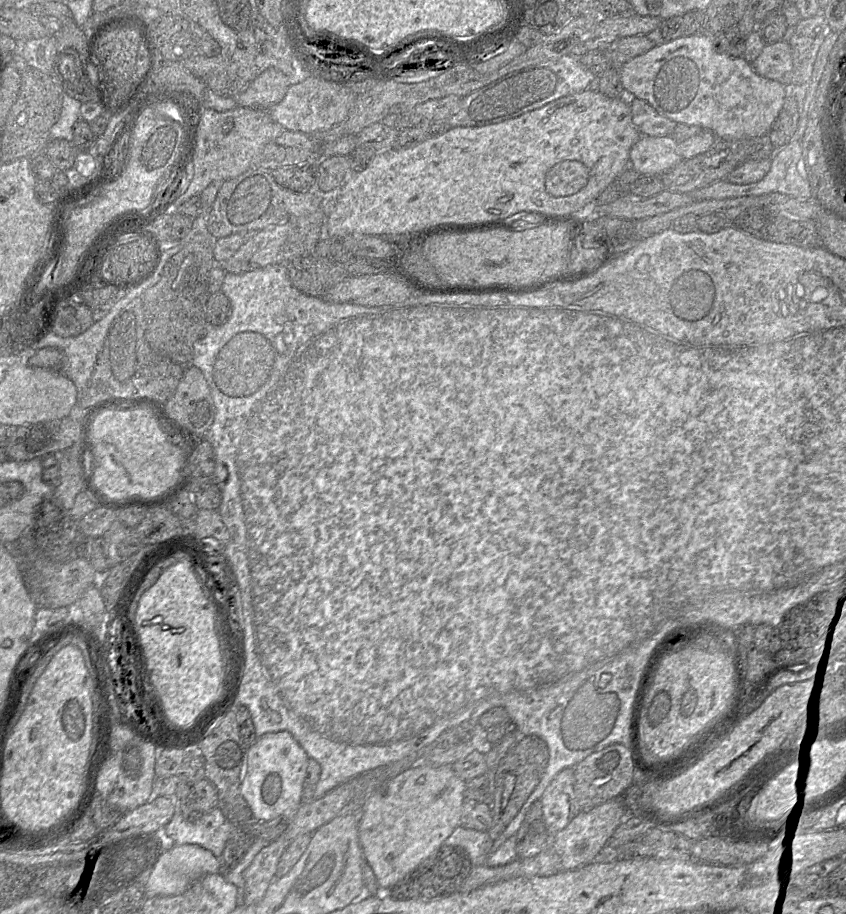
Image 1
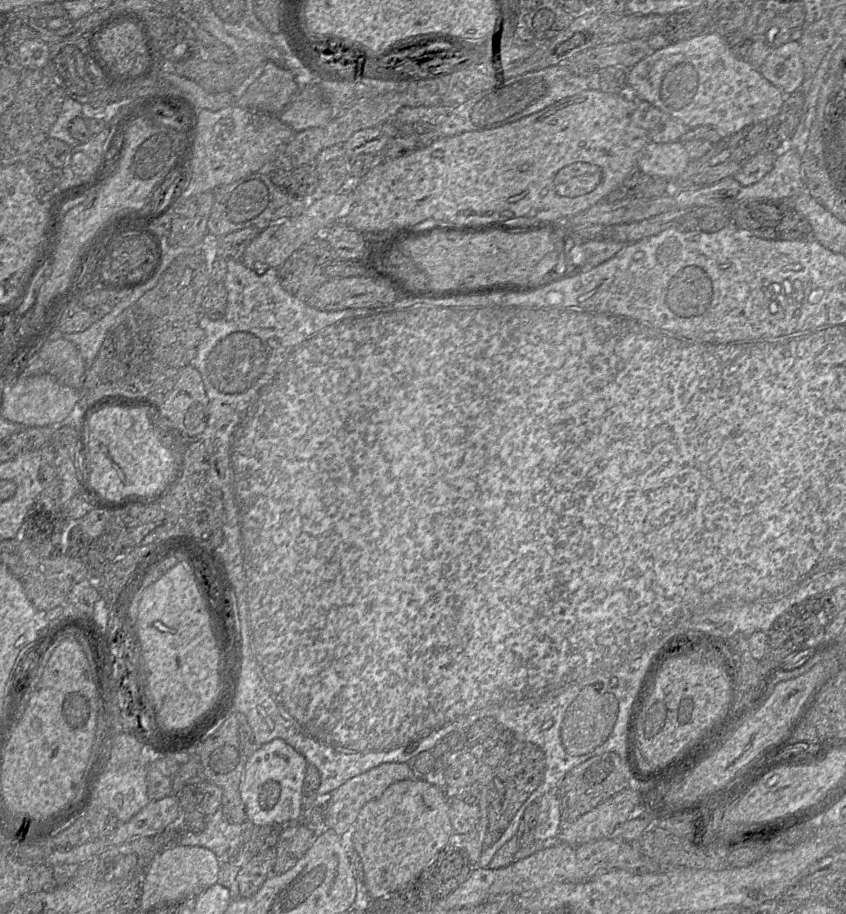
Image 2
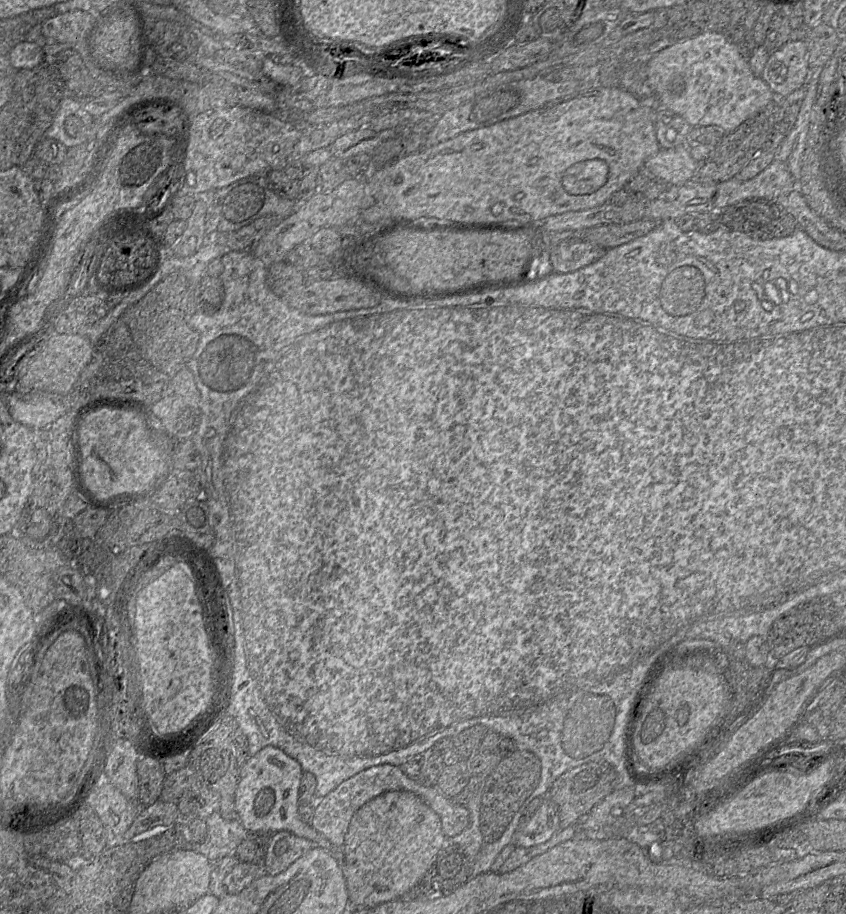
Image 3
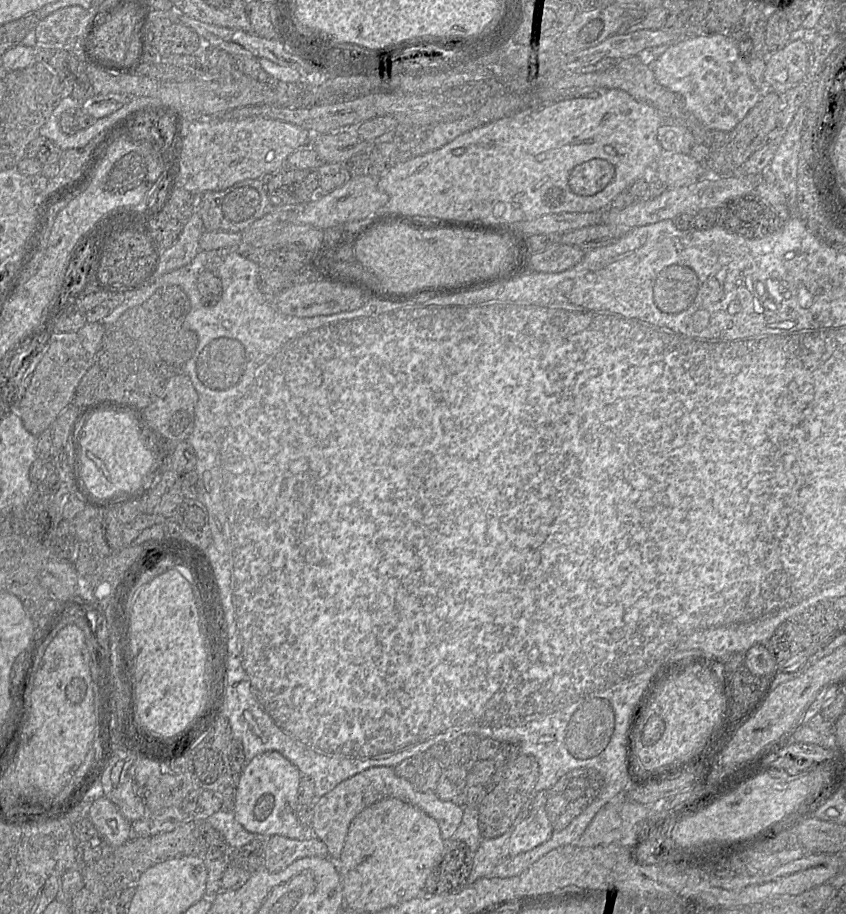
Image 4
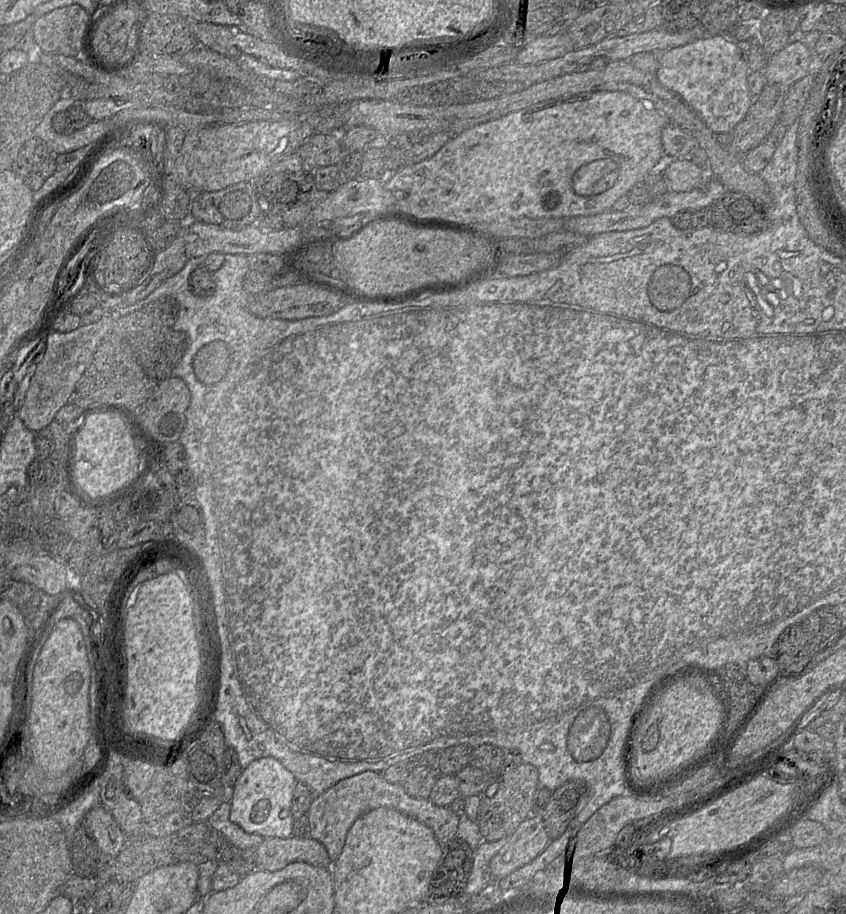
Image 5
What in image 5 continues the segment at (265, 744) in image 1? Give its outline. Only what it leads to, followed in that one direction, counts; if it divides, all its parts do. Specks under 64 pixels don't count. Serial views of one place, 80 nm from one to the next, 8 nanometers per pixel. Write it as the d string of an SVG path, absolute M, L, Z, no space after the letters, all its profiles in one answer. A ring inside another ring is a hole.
M262 757L252 761L234 784L230 820L247 833L263 838L293 837L292 798L296 784L294 775L277 759Z

